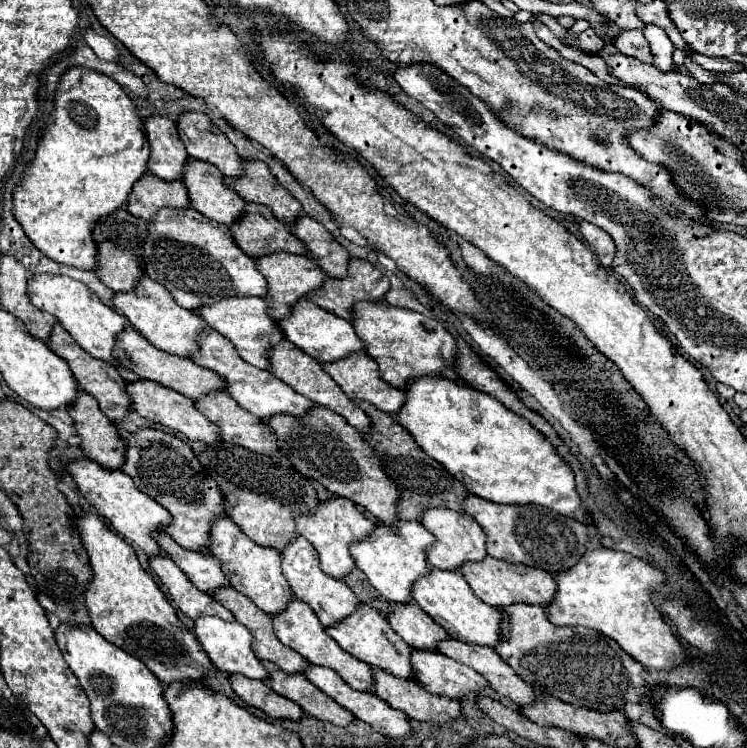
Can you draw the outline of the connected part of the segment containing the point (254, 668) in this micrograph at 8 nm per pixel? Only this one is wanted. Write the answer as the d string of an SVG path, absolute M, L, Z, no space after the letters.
M197 617L193 625L193 633L197 635L201 649L211 659L213 667L217 667L223 673L241 673L249 679L267 679L267 671L261 665L261 661L251 651L251 633L245 625L237 621L223 621L219 617Z

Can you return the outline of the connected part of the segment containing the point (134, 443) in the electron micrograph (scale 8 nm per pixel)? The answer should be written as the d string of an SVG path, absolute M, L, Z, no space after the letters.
M141 427L125 439L125 463L121 471L127 473L139 491L153 497L171 513L171 523L163 531L173 537L181 547L191 551L205 551L209 541L209 529L215 515L223 515L223 497L213 479L203 473L191 447L153 427Z

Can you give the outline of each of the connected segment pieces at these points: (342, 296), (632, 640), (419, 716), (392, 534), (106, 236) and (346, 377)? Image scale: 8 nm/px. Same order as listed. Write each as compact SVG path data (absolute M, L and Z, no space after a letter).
M351 257L349 267L347 267L347 277L343 277L343 279L327 277L325 283L315 289L315 293L307 295L307 299L313 301L315 305L323 307L325 311L331 311L343 319L351 319L353 317L351 309L355 303L359 303L359 301L381 301L387 291L389 291L389 281L385 275L381 275L379 269L375 269L369 261Z
M601 547L587 551L571 569L559 571L555 581L557 593L545 609L551 623L569 627L583 625L605 633L647 669L669 671L685 661L681 643L651 601L651 593L665 585L665 573L651 567L647 561Z
M371 667L371 675L373 675L373 681L375 681L373 693L379 699L387 701L387 705L391 705L393 709L403 711L409 719L431 721L431 723L437 723L437 725L445 725L445 723L451 723L451 721L455 721L459 717L459 703L455 699L439 697L435 693L429 693L417 681L413 681L413 679L399 679L399 677L391 675L391 673L385 673L379 667Z
M399 519L397 525L379 523L371 535L361 541L351 543L351 559L367 575L369 583L389 601L389 603L409 603L411 601L411 583L429 573L425 559L425 549L433 543L435 537L423 529L419 521Z
M117 209L105 217L101 217L93 229L93 241L97 245L97 265L95 273L103 285L113 291L129 291L133 283L141 277L141 261L137 257L137 241L145 239L147 221L133 217L125 209Z
M351 353L333 363L321 363L323 371L341 387L349 399L369 401L377 409L395 415L403 407L405 393L381 381L375 361L367 353Z

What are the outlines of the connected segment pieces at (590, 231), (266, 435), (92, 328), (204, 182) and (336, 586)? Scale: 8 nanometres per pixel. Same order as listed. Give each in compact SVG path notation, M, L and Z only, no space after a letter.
M587 221L579 223L579 233L589 243L589 247L593 247L595 255L599 257L599 263L605 269L611 269L613 257L615 257L615 243L611 241L611 237L603 229L599 229L597 225L587 223Z
M217 391L217 393L207 393L205 397L197 399L195 401L195 407L211 421L219 427L219 435L225 443L233 443L233 445L241 445L241 447L247 447L251 451L257 451L257 453L267 453L267 455L275 455L279 449L277 449L277 441L275 441L275 435L271 433L269 427L265 427L259 417L247 413L243 407L239 407L231 397L227 397L227 393L223 391Z
M39 273L39 275L29 277L27 293L29 293L29 299L41 311L49 311L53 317L57 317L57 321L69 331L69 335L89 355L93 355L97 359L105 359L111 365L117 365L117 361L111 355L113 353L113 343L115 343L115 337L127 325L127 319L123 315L119 315L115 309L101 303L99 297L87 285L83 285L83 283L79 283L79 281L71 279L71 277L65 277L65 275Z
M199 159L185 161L183 185L187 187L189 205L211 221L233 225L245 207L245 201L225 185L225 177Z
M295 537L293 541L289 541L283 549L281 549L281 567L283 567L283 575L289 581L289 587L293 591L293 595L301 601L305 601L317 615L317 619L329 627L333 623L339 623L345 615L353 613L355 607L359 605L359 599L353 595L353 591L339 579L333 579L329 575L325 575L319 569L319 559L317 553L313 549L313 545L303 539L303 537Z

